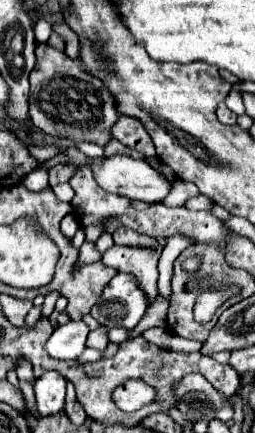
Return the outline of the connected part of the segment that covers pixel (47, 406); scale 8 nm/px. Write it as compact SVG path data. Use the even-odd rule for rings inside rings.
M51 370L41 378L37 378L35 396L39 414L41 416L59 414L65 406L65 392L67 392L67 378L63 378L57 370Z

